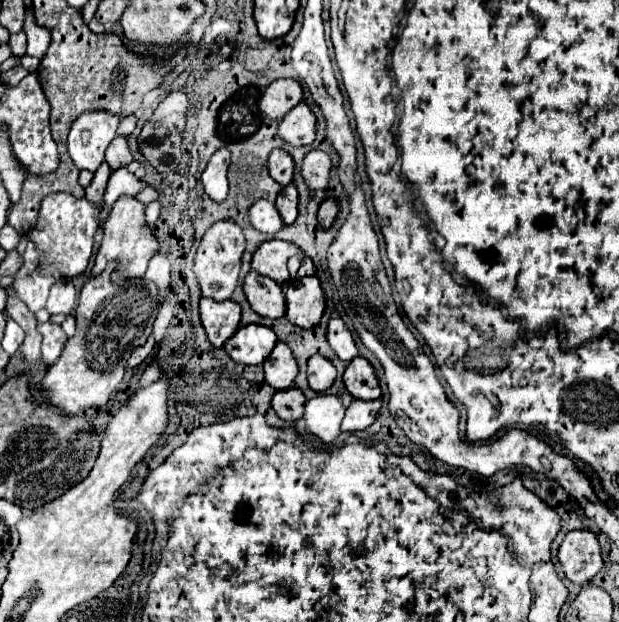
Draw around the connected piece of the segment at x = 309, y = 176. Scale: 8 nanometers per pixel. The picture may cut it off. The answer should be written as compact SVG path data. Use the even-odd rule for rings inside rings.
M312 150L304 156L302 160L302 178L304 178L304 184L308 186L308 190L320 190L320 188L326 188L328 186L328 172L330 172L330 158L328 154L320 152L320 150Z

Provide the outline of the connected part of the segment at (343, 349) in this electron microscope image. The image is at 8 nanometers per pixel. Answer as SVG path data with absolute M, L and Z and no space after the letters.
M330 318L328 330L326 330L326 340L342 362L350 362L358 354L352 334L340 318Z

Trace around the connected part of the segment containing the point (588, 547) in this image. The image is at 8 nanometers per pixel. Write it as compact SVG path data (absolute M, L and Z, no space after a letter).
M590 530L568 532L558 548L558 560L570 582L588 584L602 570L598 538Z

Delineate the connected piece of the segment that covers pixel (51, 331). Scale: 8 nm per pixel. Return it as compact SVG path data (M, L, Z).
M38 324L38 332L42 334L42 360L52 366L58 356L62 354L62 348L64 348L64 342L66 342L66 334L62 332L60 326L56 324Z

